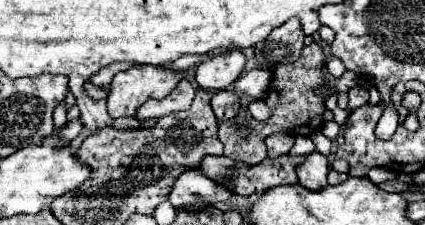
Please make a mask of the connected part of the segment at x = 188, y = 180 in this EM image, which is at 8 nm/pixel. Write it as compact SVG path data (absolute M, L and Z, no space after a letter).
M188 170L174 184L174 190L170 192L168 202L174 208L182 208L182 206L198 202L200 198L204 198L204 202L208 202L208 204L218 204L218 202L226 202L230 196L232 196L230 190L216 184L206 174L202 174L198 170Z

